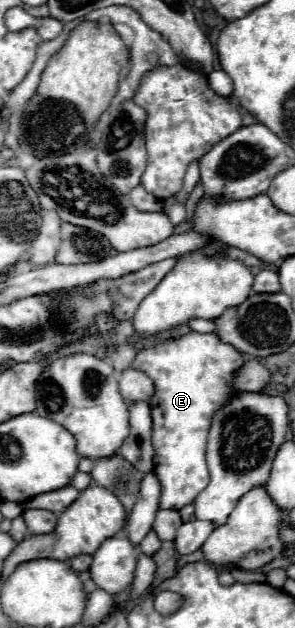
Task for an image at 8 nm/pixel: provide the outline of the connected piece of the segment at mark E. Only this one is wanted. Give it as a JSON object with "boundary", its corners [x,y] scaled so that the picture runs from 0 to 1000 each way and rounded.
{"boundary":[[[658,527],[488,553],[461,562],[447,588],[495,594],[529,613],[502,642],[515,654],[522,753],[536,753],[549,766],[549,811],[617,811],[705,772],[692,728],[705,683],[725,658],[807,629],[793,619],[793,597],[827,575],[834,568],[820,568],[820,562],[739,543],[725,530],[685,533]]]}

